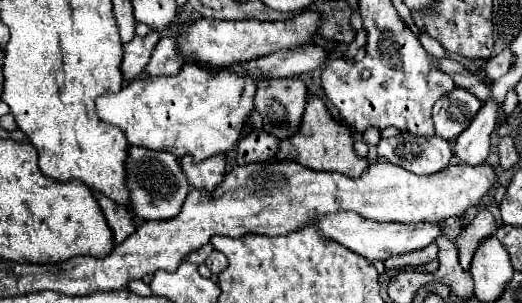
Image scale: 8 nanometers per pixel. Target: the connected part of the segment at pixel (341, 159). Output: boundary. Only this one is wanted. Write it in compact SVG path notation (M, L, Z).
M309 97L305 115L303 115L303 123L301 123L301 133L297 133L297 137L289 137L289 141L281 141L277 159L279 161L297 161L297 163L301 163L309 169L317 169L317 171L337 171L337 173L343 173L353 179L361 177L361 173L365 173L369 169L367 159L357 157L353 151L351 131L329 115L325 103L319 97Z

